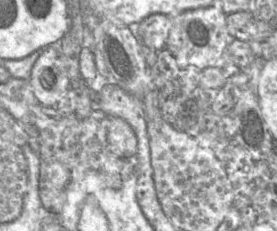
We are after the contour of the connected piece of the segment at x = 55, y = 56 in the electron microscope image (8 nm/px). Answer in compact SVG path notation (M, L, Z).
M52 46L42 50L29 78L33 93L43 106L53 107L69 88L68 70L61 54Z

